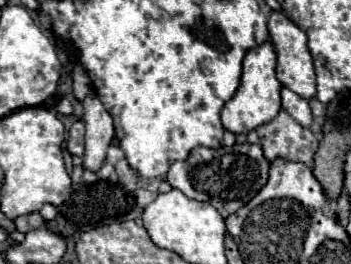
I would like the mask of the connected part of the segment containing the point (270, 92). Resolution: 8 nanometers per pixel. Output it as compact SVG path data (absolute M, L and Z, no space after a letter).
M270 41L250 49L242 61L242 79L236 95L222 109L222 125L232 133L246 133L250 129L268 123L280 111L280 89L282 83L276 79L276 49Z

